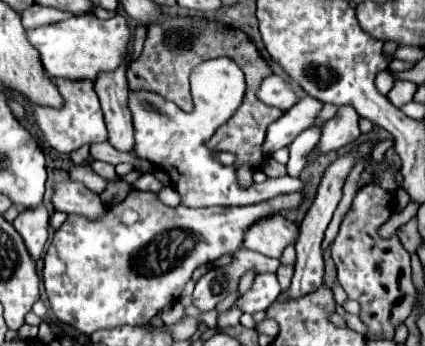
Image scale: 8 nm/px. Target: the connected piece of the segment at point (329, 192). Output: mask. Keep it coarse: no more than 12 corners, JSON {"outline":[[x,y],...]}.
{"outline":[[372,142],[338,158],[322,176],[300,224],[296,270],[280,302],[322,286],[322,240],[342,198],[344,176]]}

